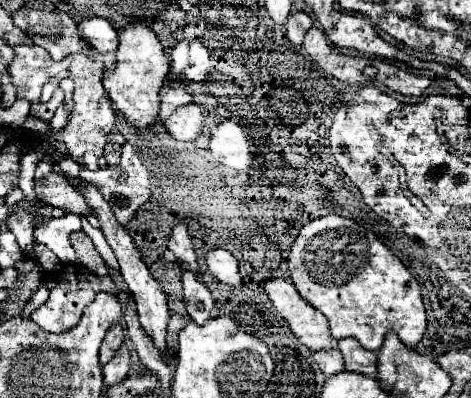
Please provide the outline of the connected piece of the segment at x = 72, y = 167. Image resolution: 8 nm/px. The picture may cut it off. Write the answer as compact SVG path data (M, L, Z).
M63 159L63 161L59 161L57 165L59 165L59 169L61 169L67 177L79 177L79 175L81 175L79 163L73 161L73 159Z

